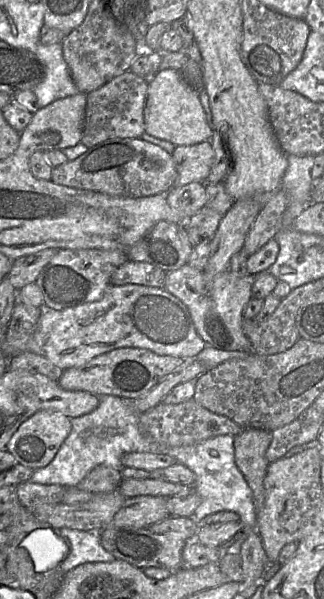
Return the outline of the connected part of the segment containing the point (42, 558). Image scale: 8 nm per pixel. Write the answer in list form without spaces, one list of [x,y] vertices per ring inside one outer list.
[[[51,527],[34,530],[22,540],[20,547],[29,554],[36,572],[59,565],[69,551],[66,541]]]

